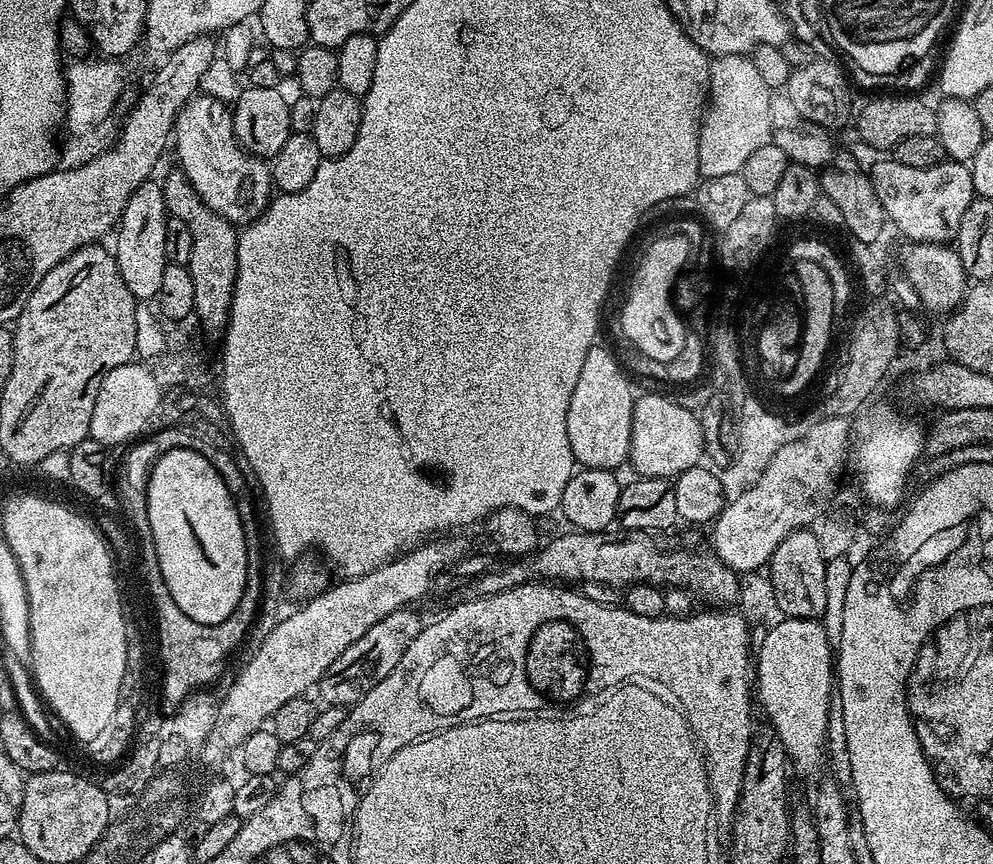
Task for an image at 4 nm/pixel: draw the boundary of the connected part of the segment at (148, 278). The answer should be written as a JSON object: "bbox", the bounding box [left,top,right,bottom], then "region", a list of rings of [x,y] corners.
{"bbox":[114,178,169,301],"region":[[[152,178],[142,186],[138,186],[138,190],[134,190],[134,194],[130,194],[124,207],[124,213],[120,215],[120,223],[114,232],[114,237],[116,236],[114,255],[118,262],[118,270],[122,274],[122,282],[126,282],[130,294],[134,294],[137,301],[155,301],[158,290],[162,290],[162,274],[166,274],[166,266],[168,265],[166,258],[166,222],[168,218],[169,212],[164,201],[162,187],[157,182],[155,184],[155,179]]]}

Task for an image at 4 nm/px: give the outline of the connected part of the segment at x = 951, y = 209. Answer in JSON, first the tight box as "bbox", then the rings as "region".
{"bbox":[870,159,976,244],"region":[[[945,159],[944,164],[928,164],[919,168],[916,164],[903,164],[900,160],[880,160],[870,168],[874,194],[878,194],[878,202],[882,202],[884,215],[905,237],[908,242],[917,244],[948,244],[955,241],[958,226],[962,223],[962,214],[966,214],[966,206],[976,196],[972,170],[967,163]]]}

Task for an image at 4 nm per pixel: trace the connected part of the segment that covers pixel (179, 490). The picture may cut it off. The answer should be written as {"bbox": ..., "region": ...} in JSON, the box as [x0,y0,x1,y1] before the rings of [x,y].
{"bbox":[146,448,248,625],"region":[[[171,448],[169,452],[163,452],[148,474],[146,519],[152,531],[150,548],[156,551],[154,564],[159,579],[166,582],[170,598],[178,602],[178,610],[182,610],[186,618],[194,618],[194,622],[210,625],[226,622],[226,618],[236,612],[238,602],[242,602],[248,583],[246,538],[227,479],[214,470],[202,453],[193,449]]]}

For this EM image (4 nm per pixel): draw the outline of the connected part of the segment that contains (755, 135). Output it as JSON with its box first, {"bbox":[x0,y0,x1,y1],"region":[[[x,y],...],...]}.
{"bbox":[698,55,773,179],"region":[[[751,55],[715,57],[708,66],[708,98],[698,134],[698,166],[703,179],[743,172],[750,154],[772,143],[770,106],[773,89],[762,82]]]}

